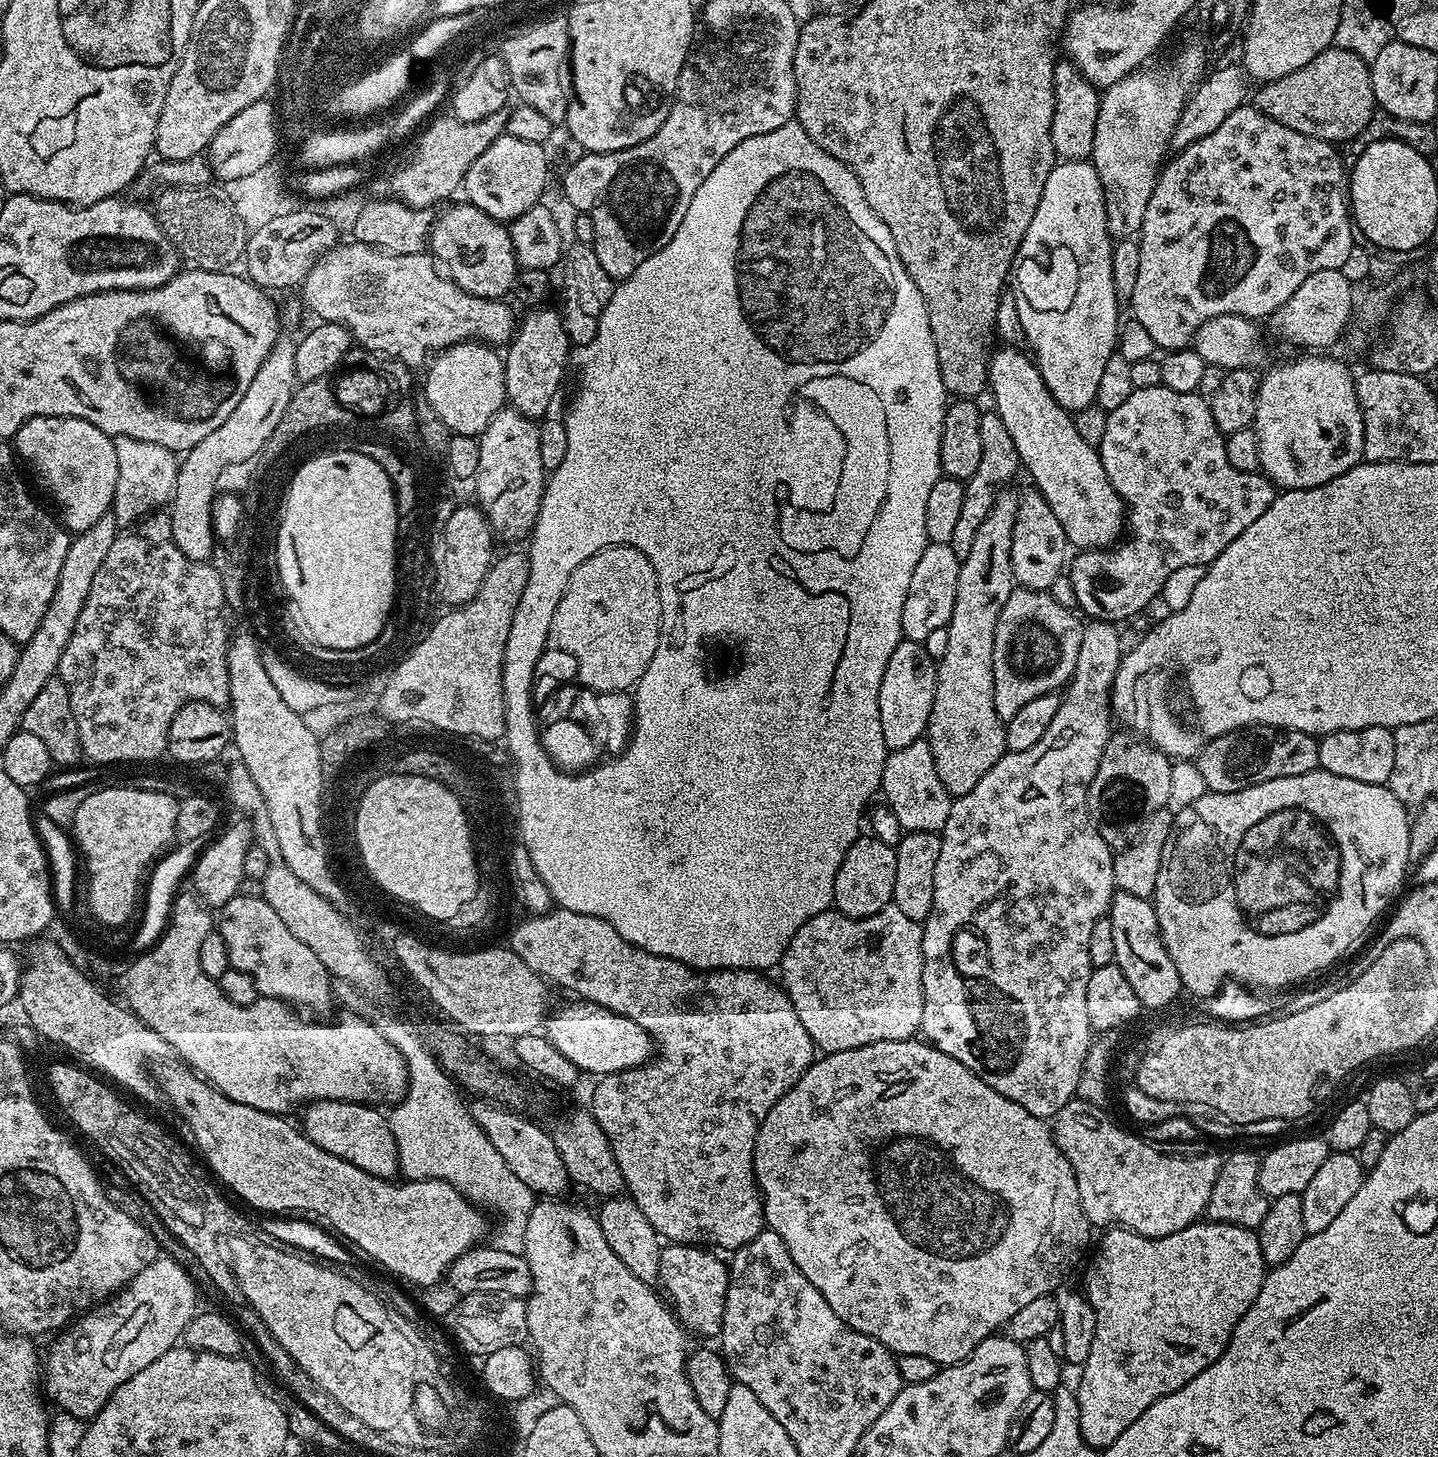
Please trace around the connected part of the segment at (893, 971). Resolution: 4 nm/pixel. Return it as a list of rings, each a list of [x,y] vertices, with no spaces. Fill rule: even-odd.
[[[893,903],[887,904],[878,914],[862,919],[852,919],[831,908],[799,928],[784,951],[778,970],[782,972],[780,980],[791,1005],[821,1053],[857,1049],[880,1041],[909,1040],[920,1032],[924,1001],[923,937],[923,925],[907,917]]]

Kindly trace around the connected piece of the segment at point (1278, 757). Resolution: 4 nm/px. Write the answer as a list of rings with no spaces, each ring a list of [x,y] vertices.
[[[1258,724],[1214,738],[1195,757],[1194,763],[1201,771],[1207,791],[1237,792],[1274,778],[1294,778],[1298,774],[1317,771],[1320,768],[1319,749],[1320,742],[1315,736],[1289,728],[1268,728]]]

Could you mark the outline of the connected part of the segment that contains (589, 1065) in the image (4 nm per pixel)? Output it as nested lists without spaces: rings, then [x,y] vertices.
[[[577,999],[572,1003],[576,1004],[564,1004],[547,1017],[546,1035],[559,1053],[566,1054],[566,1058],[570,1058],[581,1073],[588,1075],[589,1072],[592,1078],[599,1078],[637,1068],[652,1059],[652,1039],[646,1030],[642,1030],[642,1026],[638,1026],[638,1022],[630,1022],[630,1018],[614,1014],[588,1000]]]

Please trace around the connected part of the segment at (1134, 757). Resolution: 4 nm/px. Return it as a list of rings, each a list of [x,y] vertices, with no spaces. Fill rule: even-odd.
[[[1119,734],[1113,735],[1102,750],[1098,774],[1088,787],[1088,813],[1096,823],[1098,834],[1113,850],[1129,848],[1144,833],[1145,818],[1167,806],[1170,797],[1173,761],[1151,744],[1135,744]]]

